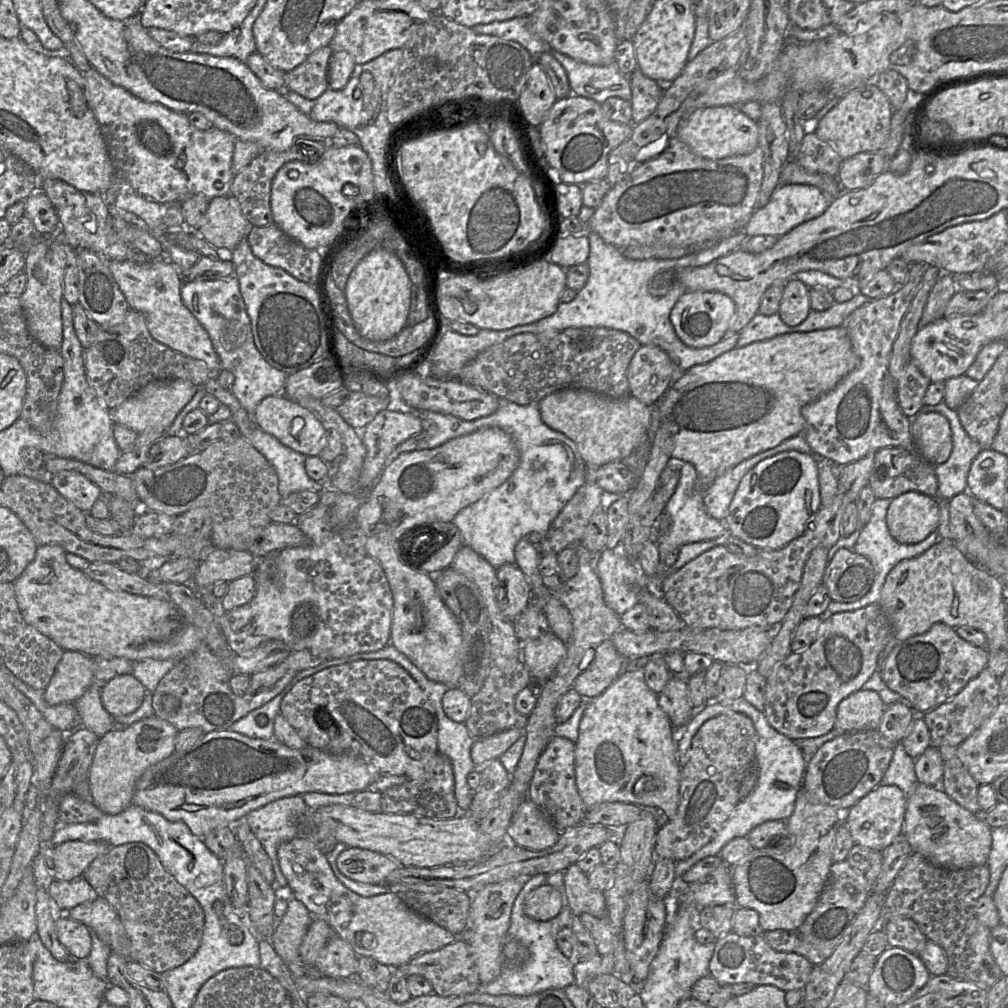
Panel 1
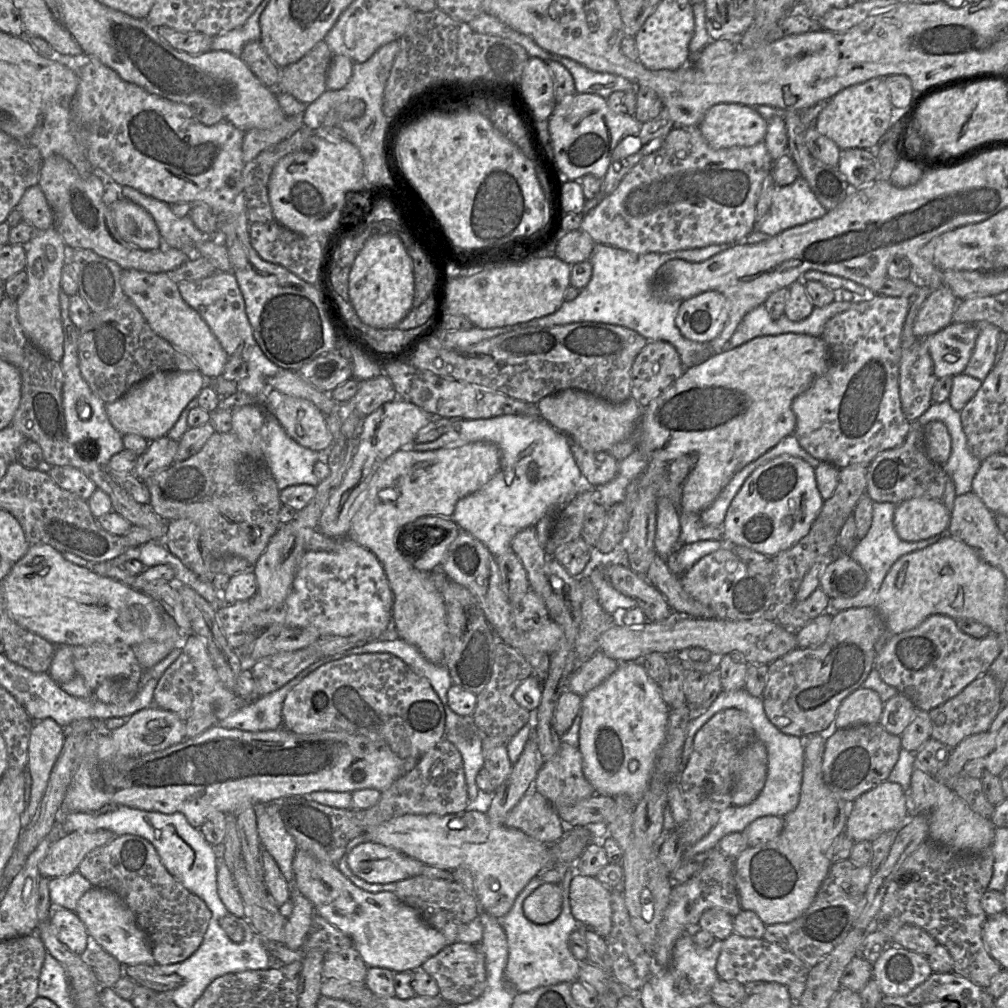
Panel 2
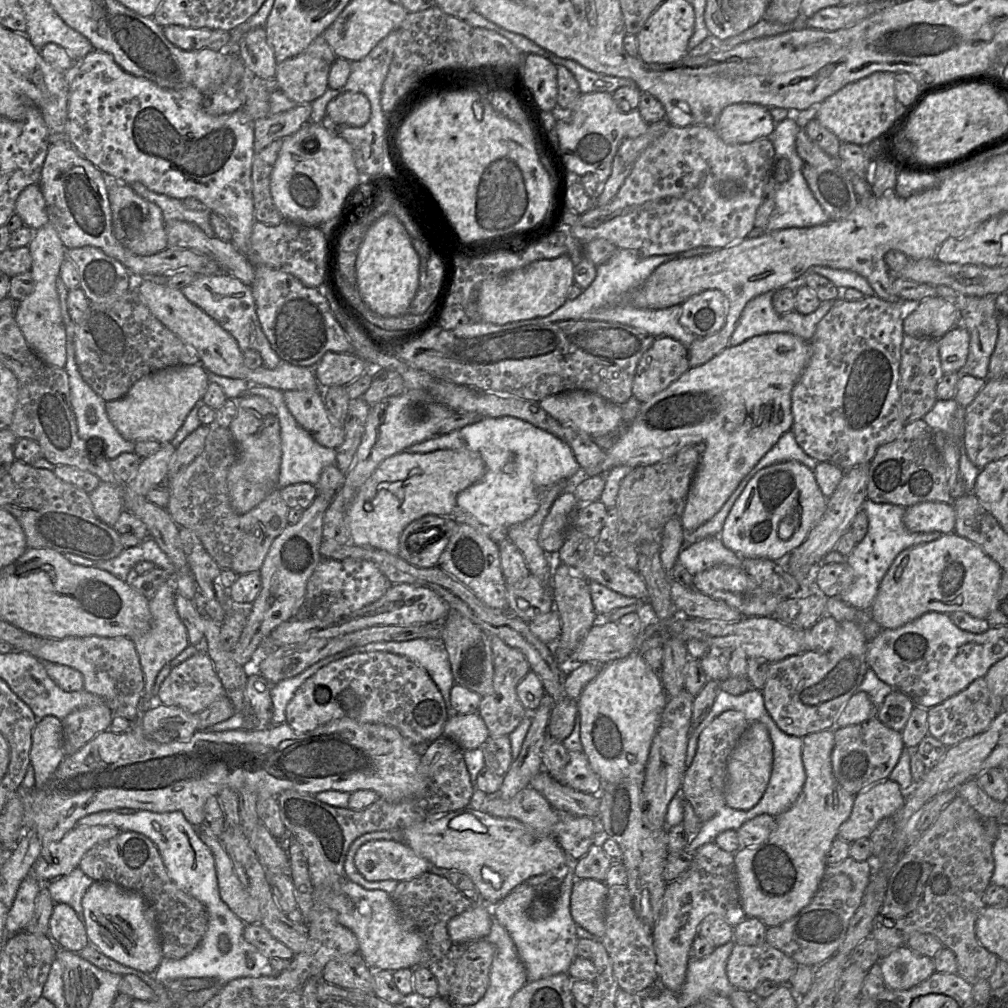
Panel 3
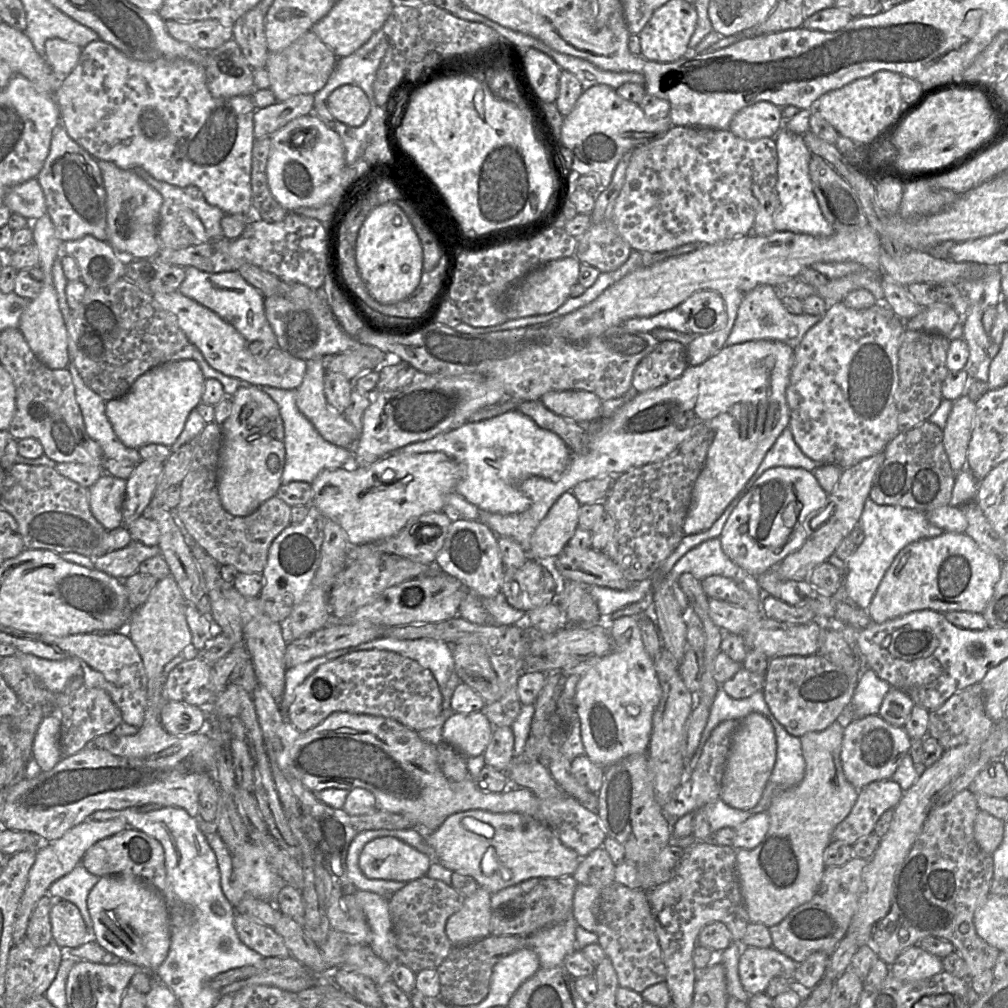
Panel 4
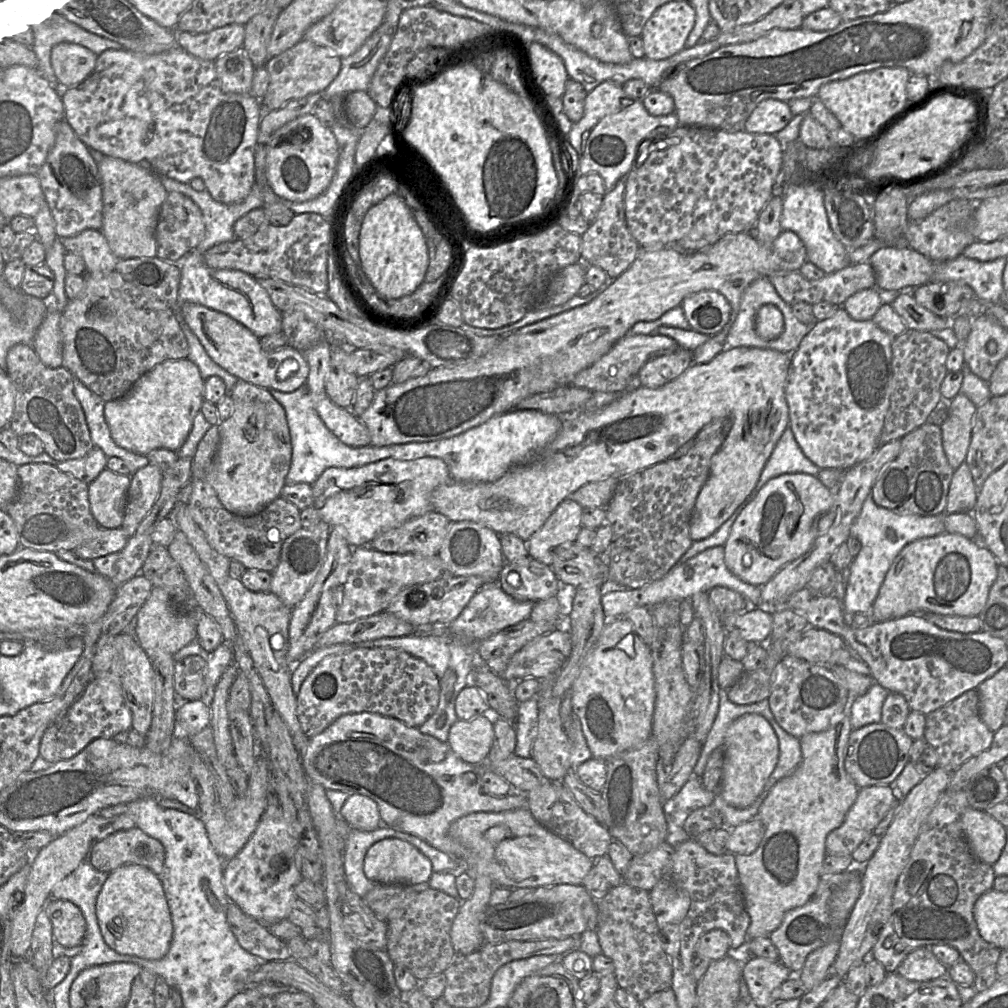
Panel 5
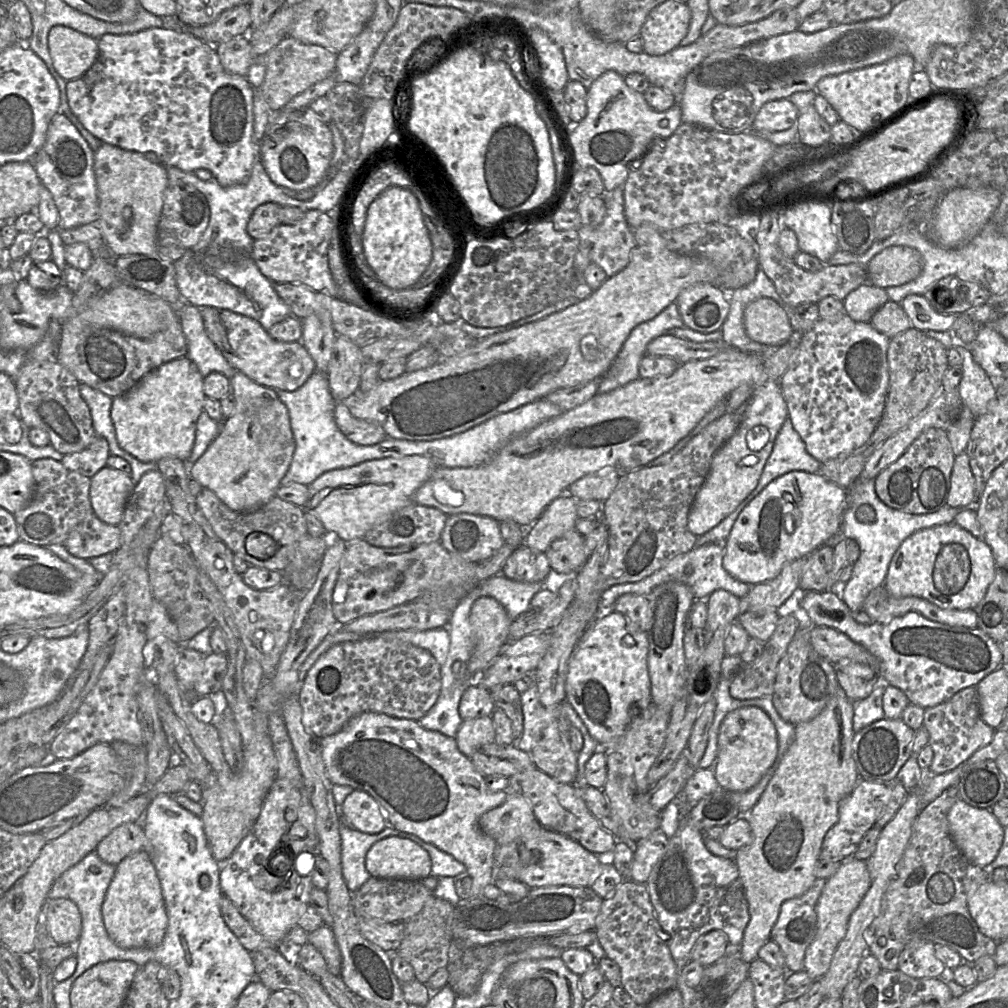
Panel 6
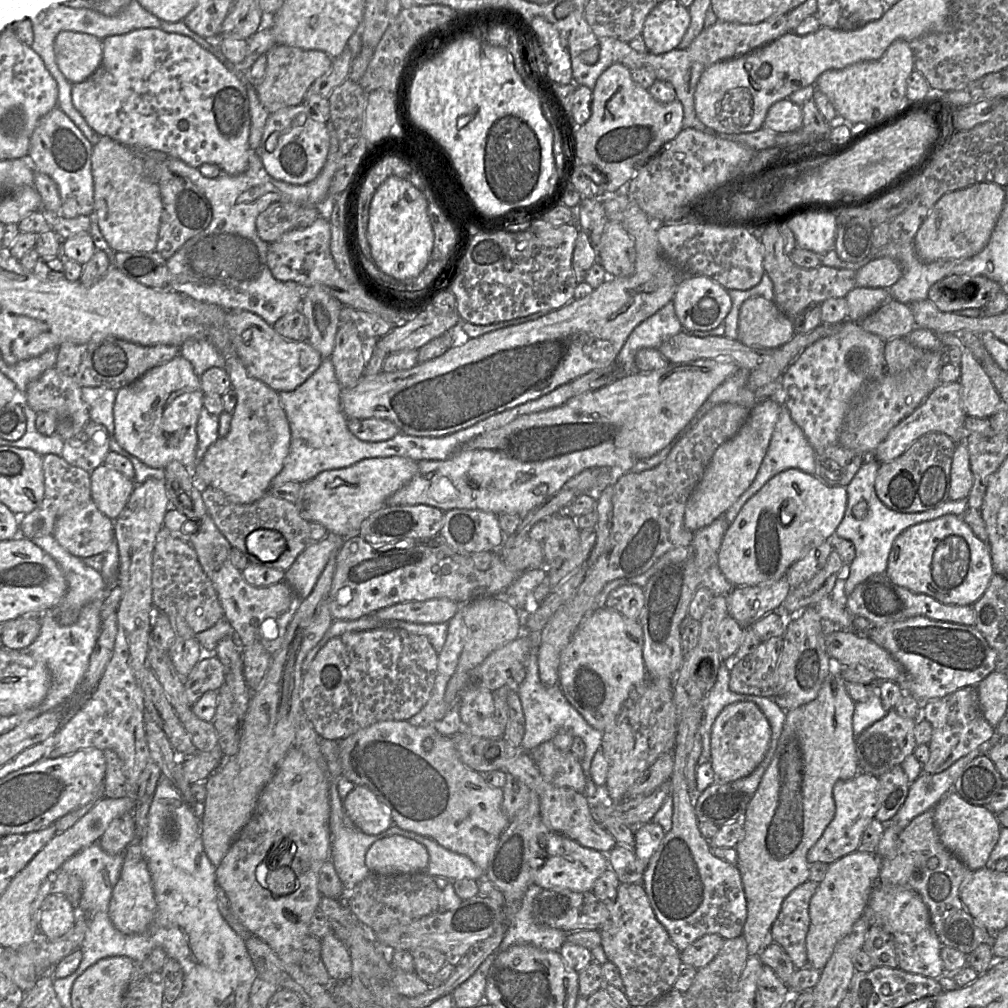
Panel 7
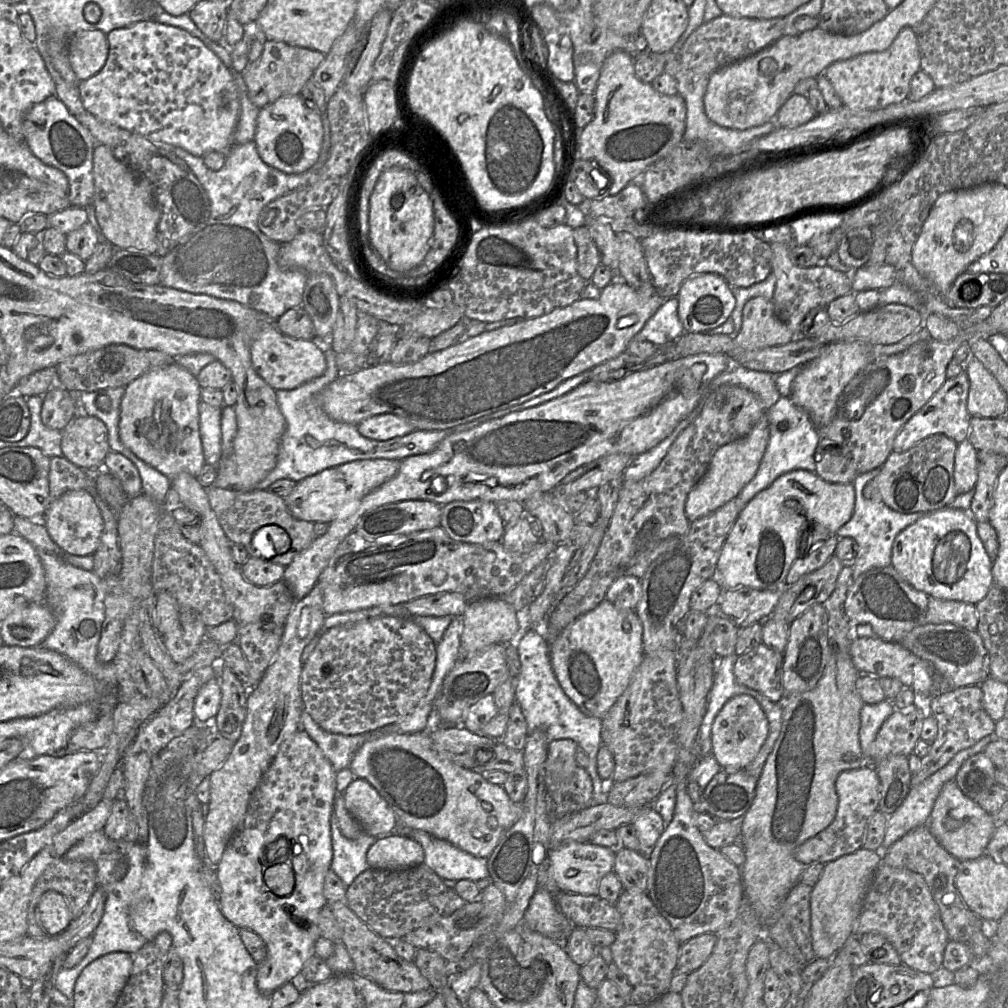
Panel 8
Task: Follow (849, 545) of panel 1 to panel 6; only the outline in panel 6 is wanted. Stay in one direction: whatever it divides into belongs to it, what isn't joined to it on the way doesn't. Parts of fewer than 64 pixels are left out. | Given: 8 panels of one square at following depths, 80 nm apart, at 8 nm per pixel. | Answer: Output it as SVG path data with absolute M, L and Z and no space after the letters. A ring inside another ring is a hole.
M858 479L847 490L846 508L842 516L840 535L845 539L855 540L859 544L860 555L852 565L850 579L842 585L839 594L852 613L862 610L863 603L869 593L883 586L890 561L901 545L910 535L918 530L954 522L961 509L945 504L939 510L928 514L908 514L886 506L876 495L874 480ZM868 504L875 512L872 523L861 523L857 520L855 511L858 506Z

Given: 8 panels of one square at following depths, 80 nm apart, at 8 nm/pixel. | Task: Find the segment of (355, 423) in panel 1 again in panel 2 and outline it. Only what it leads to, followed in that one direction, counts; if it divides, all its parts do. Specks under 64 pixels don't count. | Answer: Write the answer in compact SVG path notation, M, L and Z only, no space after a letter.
M383 373L377 377L359 382L356 394L350 399L360 417L366 417L381 405L398 399L389 377Z

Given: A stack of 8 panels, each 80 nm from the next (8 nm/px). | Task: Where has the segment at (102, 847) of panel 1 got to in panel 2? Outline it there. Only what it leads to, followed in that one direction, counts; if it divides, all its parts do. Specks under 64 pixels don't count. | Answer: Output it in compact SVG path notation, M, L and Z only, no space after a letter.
M109 830L63 834L49 846L45 857L38 865L39 874L48 879L66 877L77 871L89 852L110 843L116 837Z

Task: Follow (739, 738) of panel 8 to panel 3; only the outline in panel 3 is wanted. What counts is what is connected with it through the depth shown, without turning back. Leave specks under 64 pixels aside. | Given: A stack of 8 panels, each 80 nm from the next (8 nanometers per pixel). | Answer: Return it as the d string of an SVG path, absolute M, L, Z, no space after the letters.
M761 722L749 724L727 761L726 805L738 810L749 810L762 798L772 771L773 744L767 727Z

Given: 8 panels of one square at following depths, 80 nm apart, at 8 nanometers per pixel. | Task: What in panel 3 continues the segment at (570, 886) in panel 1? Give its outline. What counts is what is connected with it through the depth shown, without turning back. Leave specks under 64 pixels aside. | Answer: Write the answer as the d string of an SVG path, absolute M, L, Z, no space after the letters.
M576 879L573 883L570 909L573 920L601 940L605 934L605 901L608 887L596 879Z

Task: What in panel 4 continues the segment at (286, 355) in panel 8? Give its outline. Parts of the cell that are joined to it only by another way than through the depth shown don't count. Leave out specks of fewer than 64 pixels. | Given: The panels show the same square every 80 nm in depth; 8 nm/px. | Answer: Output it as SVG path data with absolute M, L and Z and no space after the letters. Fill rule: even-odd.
M178 290L171 293L156 292L152 296L164 310L176 316L178 325L189 342L202 353L213 369L240 379L244 385L270 386L286 390L297 389L301 385L307 369L306 361L291 356L279 347L271 348L263 358L252 355L249 343L231 324ZM281 365L285 366L285 372L279 374L278 368Z

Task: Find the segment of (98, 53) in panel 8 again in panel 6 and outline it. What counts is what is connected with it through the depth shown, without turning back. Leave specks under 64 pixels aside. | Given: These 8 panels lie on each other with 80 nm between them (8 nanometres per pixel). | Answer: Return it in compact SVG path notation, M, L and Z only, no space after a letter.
M54 26L48 35L53 67L67 82L82 76L96 61L97 39L66 26Z

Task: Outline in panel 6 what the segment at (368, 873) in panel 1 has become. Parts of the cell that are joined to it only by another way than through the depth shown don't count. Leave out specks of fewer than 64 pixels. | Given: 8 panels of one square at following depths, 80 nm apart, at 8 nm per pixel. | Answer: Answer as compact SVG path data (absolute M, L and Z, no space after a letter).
M388 837L369 849L365 867L372 877L421 881L430 876L431 859L415 842Z

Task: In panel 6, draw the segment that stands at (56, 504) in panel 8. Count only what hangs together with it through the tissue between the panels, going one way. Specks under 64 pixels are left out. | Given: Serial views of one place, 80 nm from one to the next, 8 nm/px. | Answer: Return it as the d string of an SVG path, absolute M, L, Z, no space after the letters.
M91 513L69 533L63 545L74 556L90 559L117 551L121 532L117 525L107 524Z

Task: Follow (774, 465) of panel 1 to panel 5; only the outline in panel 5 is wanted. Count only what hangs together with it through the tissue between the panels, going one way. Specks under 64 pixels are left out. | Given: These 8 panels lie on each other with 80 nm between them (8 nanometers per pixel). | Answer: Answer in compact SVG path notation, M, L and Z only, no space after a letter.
M788 473L770 479L756 496L742 509L734 521L724 548L727 568L742 581L762 587L783 566L805 554L818 535L819 517L830 512L834 503L834 490L825 487L813 475Z

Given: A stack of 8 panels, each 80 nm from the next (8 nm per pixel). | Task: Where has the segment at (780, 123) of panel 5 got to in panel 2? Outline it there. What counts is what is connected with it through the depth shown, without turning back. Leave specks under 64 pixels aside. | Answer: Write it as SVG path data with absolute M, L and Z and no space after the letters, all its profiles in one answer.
M736 103L712 106L697 125L714 148L749 147L763 141L768 121L755 107Z

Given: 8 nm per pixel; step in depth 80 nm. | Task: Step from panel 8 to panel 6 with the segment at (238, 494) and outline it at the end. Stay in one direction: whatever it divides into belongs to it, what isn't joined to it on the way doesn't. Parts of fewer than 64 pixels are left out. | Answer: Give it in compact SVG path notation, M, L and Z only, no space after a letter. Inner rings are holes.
M203 487L196 495L196 504L212 526L216 535L232 550L233 554L238 555L249 565L255 567L283 572L293 558L297 543L308 534L304 509L293 503L286 502L277 496L274 496L259 509L250 512L237 512L224 504L212 490ZM252 532L265 533L276 541L278 550L273 557L268 560L260 560L246 551L245 541Z

